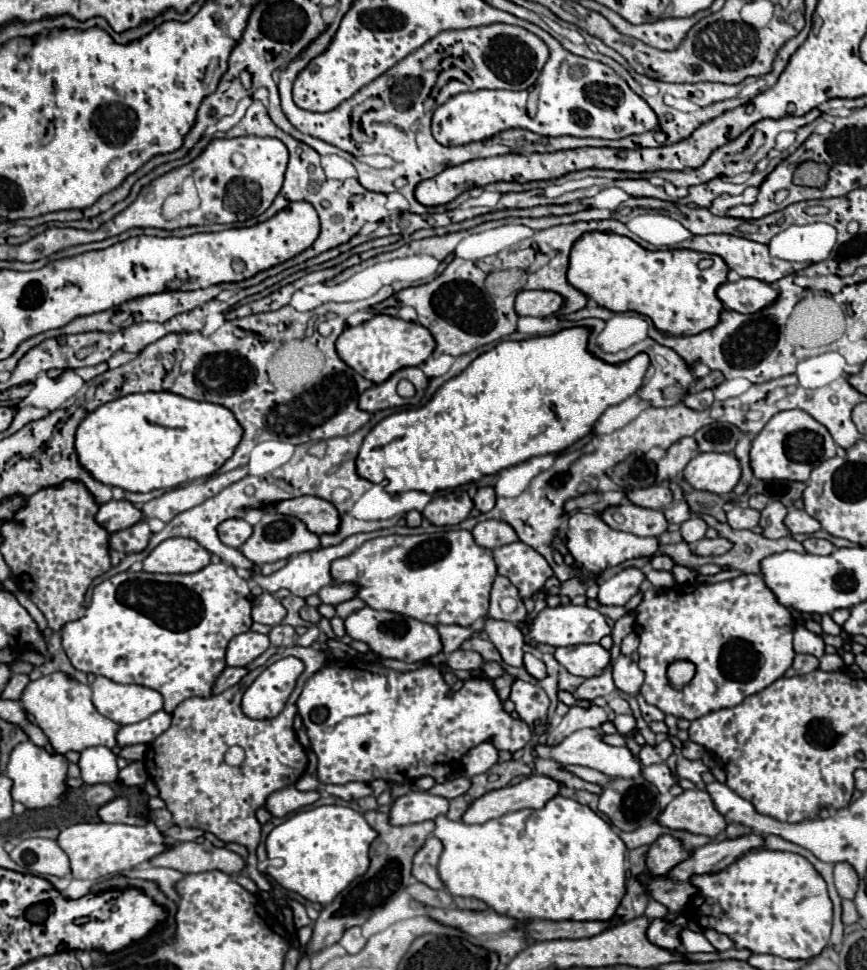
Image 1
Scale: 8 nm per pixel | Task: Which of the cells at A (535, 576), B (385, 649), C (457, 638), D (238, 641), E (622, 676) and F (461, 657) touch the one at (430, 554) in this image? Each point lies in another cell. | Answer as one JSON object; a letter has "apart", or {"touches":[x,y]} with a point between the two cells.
{"A":{"touches":[494,562]},"B":{"touches":[400,613]},"C":{"touches":[457,625]},"D":"apart","E":"apart","F":"apart"}

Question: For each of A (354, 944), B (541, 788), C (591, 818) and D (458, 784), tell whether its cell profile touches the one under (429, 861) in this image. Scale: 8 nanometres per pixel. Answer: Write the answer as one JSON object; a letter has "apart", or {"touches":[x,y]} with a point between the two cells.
{"A":"apart","B":"apart","C":{"touches":[438,860]},"D":"apart"}

